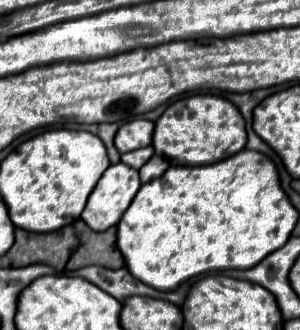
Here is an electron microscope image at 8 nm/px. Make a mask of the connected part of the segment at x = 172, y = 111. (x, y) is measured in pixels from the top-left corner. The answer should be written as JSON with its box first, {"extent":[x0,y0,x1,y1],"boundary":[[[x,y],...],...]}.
{"extent":[155,95,247,165],"boundary":[[[193,95],[171,103],[155,123],[155,153],[181,165],[209,165],[239,153],[247,143],[245,119],[239,109],[217,95]]]}

